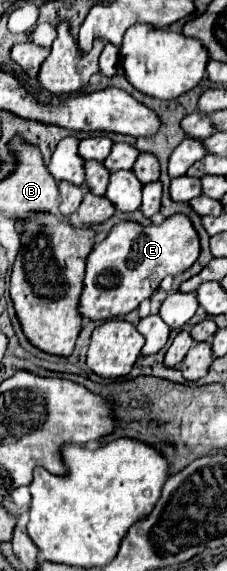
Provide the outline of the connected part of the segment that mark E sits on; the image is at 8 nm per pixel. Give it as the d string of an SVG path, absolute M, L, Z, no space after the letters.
M184 214L166 218L160 226L142 226L136 222L120 222L112 232L96 244L86 260L84 290L80 294L78 312L88 320L112 320L140 306L142 300L160 286L166 276L188 270L200 254L198 234Z

